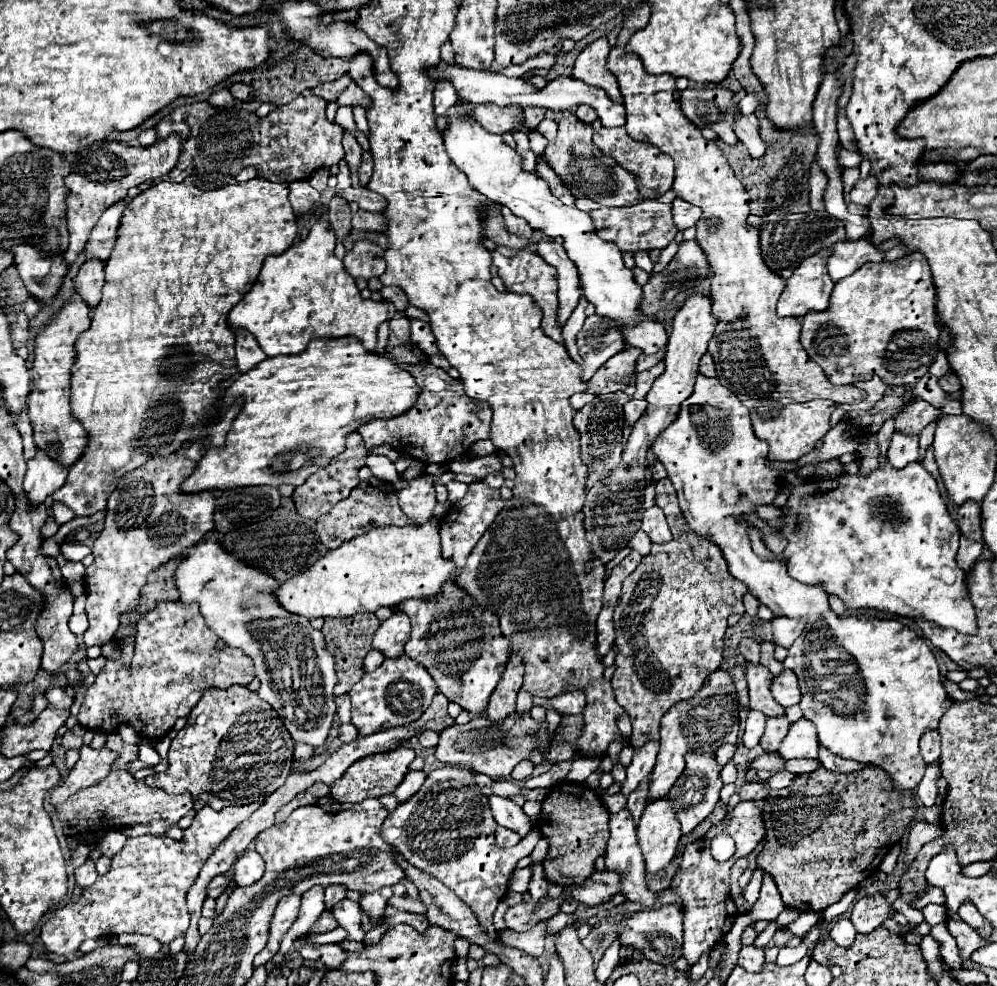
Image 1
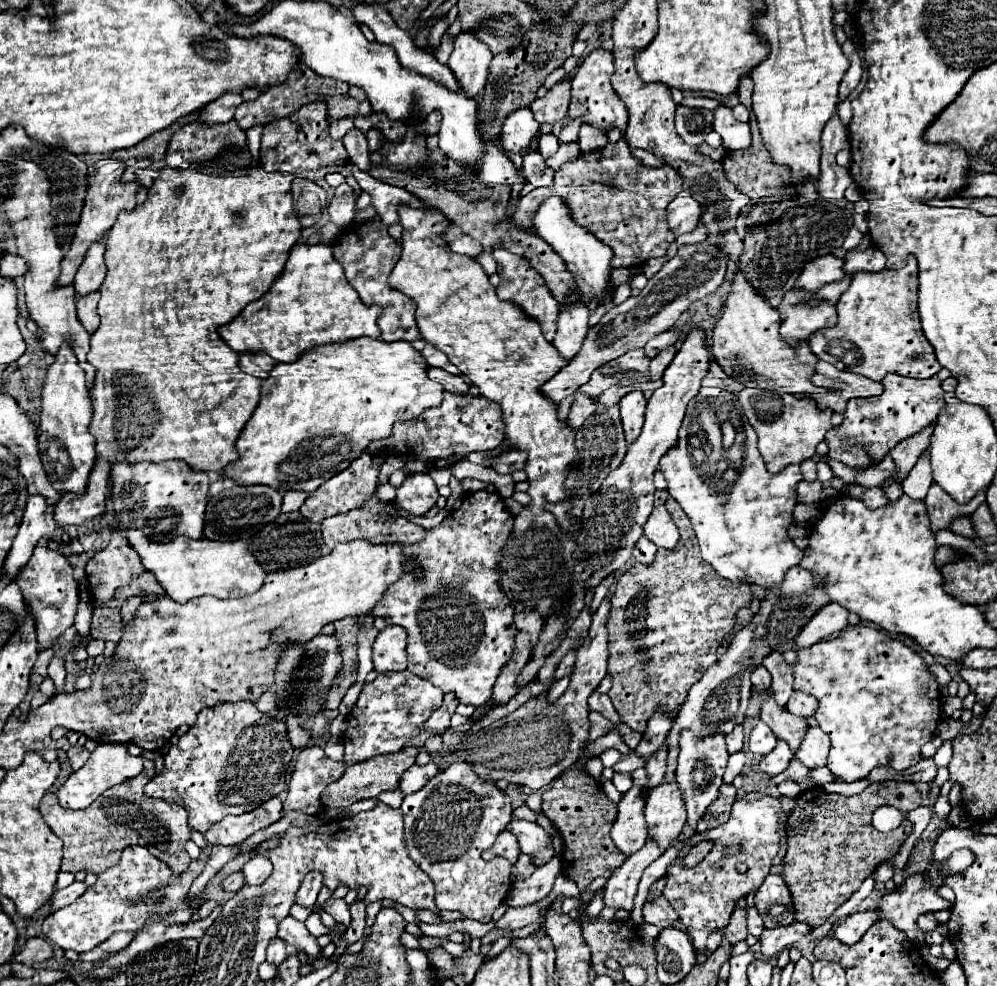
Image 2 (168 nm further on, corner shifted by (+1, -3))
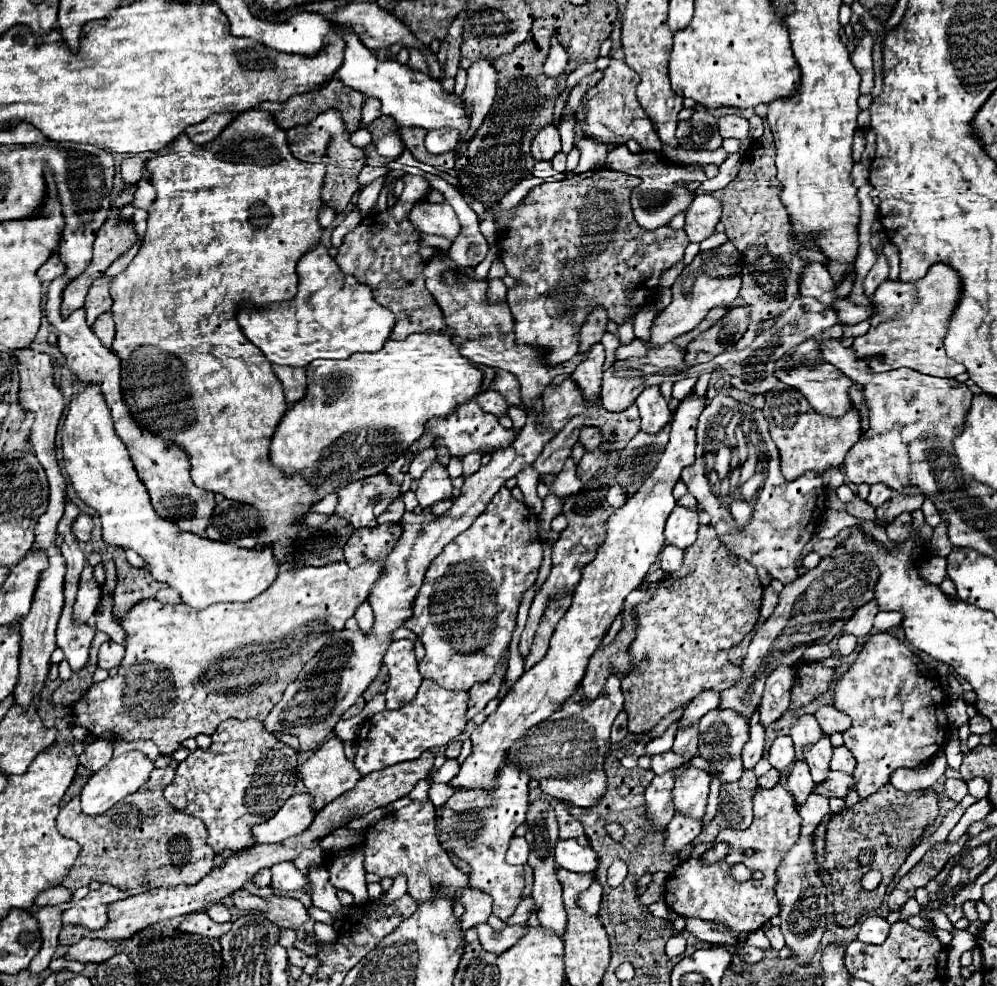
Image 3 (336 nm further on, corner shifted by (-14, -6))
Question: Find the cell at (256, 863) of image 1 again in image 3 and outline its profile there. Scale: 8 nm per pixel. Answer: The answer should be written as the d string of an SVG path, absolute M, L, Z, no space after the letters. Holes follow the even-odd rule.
M278 863L272 869L272 889L294 891L306 885L306 877L294 867L294 863Z

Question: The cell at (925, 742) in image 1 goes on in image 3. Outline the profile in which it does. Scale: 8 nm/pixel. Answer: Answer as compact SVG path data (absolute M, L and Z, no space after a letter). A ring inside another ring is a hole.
M946 779L946 783L944 783L944 793L946 793L952 801L960 803L962 797L968 793L968 787L966 787L966 783L964 783L962 779Z

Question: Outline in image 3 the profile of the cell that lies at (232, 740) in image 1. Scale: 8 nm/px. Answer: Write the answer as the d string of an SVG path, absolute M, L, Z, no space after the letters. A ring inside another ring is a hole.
M226 719L218 725L218 729L210 737L212 737L212 745L208 749L198 747L188 755L186 761L182 761L176 767L176 777L164 789L164 797L172 807L204 821L208 829L208 845L216 853L224 849L242 851L254 845L250 827L274 817L276 811L286 803L286 799L294 795L296 775L298 775L296 771L298 751L278 741L276 735L272 735L270 731L264 731L264 723L260 723L258 719L244 719L244 721Z

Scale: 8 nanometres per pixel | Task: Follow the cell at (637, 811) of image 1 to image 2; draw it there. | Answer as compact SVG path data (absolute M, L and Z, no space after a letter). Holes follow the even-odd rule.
M667 742L647 760L645 770L647 770L647 774L649 774L649 784L647 784L647 788L655 788L655 786L663 780L665 770L667 770Z

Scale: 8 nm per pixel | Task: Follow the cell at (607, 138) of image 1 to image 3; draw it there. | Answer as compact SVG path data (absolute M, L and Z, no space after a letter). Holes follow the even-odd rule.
M606 167L570 179L542 183L528 193L526 205L506 227L506 239L500 239L500 259L504 261L508 275L518 279L518 285L506 295L516 321L516 343L550 347L554 359L560 363L572 359L578 351L580 325L584 323L586 313L596 305L602 305L612 321L622 323L624 315L630 311L626 307L642 307L654 301L660 273L682 261L684 249L690 241L682 229L676 231L670 225L664 225L656 231L644 231L636 223L630 207L630 193L638 181L640 179L628 173Z

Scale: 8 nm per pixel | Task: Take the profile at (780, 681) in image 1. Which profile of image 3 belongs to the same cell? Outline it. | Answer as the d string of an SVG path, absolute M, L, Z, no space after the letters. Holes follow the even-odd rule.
M822 705L822 707L818 707L816 721L820 723L820 727L822 727L822 731L826 735L832 735L834 731L840 731L842 733L850 725L848 715L844 715L838 709L834 709L834 705Z

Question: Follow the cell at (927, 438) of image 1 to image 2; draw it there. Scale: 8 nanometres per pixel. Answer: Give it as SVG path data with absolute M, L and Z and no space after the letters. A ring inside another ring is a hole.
M923 454L923 456L919 456L919 462L915 464L913 472L905 478L903 494L907 494L913 500L925 500L931 484L933 484L933 476L931 476L929 454Z

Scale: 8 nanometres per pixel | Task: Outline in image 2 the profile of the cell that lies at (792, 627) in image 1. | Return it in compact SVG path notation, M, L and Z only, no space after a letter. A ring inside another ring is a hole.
M827 604L825 608L819 610L819 614L811 618L811 622L795 638L797 646L807 648L807 646L813 646L817 640L827 640L839 634L849 626L847 618L849 618L849 612L841 604Z

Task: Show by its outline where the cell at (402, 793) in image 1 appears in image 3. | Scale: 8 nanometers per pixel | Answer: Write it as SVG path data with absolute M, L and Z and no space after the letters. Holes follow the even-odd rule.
M446 761L446 763L444 763L440 769L436 769L436 773L430 777L430 785L434 785L434 783L450 783L452 777L458 775L458 769L460 769L458 761Z

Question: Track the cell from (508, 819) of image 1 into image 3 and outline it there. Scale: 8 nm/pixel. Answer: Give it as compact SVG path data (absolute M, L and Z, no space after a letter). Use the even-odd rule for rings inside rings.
M558 839L556 843L556 867L576 871L576 873L594 873L598 857L590 847L582 847L576 839Z

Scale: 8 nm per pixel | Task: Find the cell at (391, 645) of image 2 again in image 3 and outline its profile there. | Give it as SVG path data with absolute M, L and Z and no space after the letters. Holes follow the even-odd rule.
M410 639L390 643L384 655L384 665L390 673L386 689L386 707L398 709L414 699L416 689L422 681L422 675L418 673L418 661L414 657L414 643Z

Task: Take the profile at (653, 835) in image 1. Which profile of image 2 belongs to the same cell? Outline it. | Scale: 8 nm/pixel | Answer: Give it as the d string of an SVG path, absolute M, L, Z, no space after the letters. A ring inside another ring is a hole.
M663 780L649 792L645 820L649 824L649 836L655 838L661 848L669 848L671 840L679 836L687 822L685 802L677 780Z

